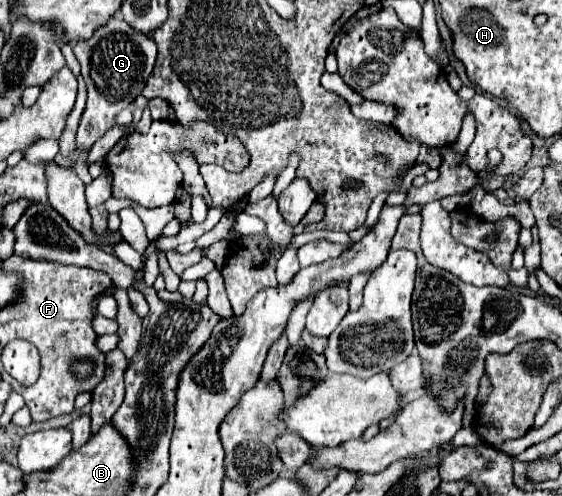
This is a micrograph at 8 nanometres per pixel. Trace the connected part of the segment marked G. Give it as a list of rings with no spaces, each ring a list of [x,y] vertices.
[[[115,17],[111,19],[111,23],[107,23],[107,27],[95,31],[95,35],[85,43],[75,43],[73,51],[81,63],[81,75],[89,87],[87,107],[77,131],[77,149],[91,149],[91,145],[99,137],[103,137],[109,127],[115,125],[115,115],[121,109],[129,107],[137,95],[141,95],[153,71],[157,49],[153,39],[131,31],[131,27],[123,23],[123,19]]]

